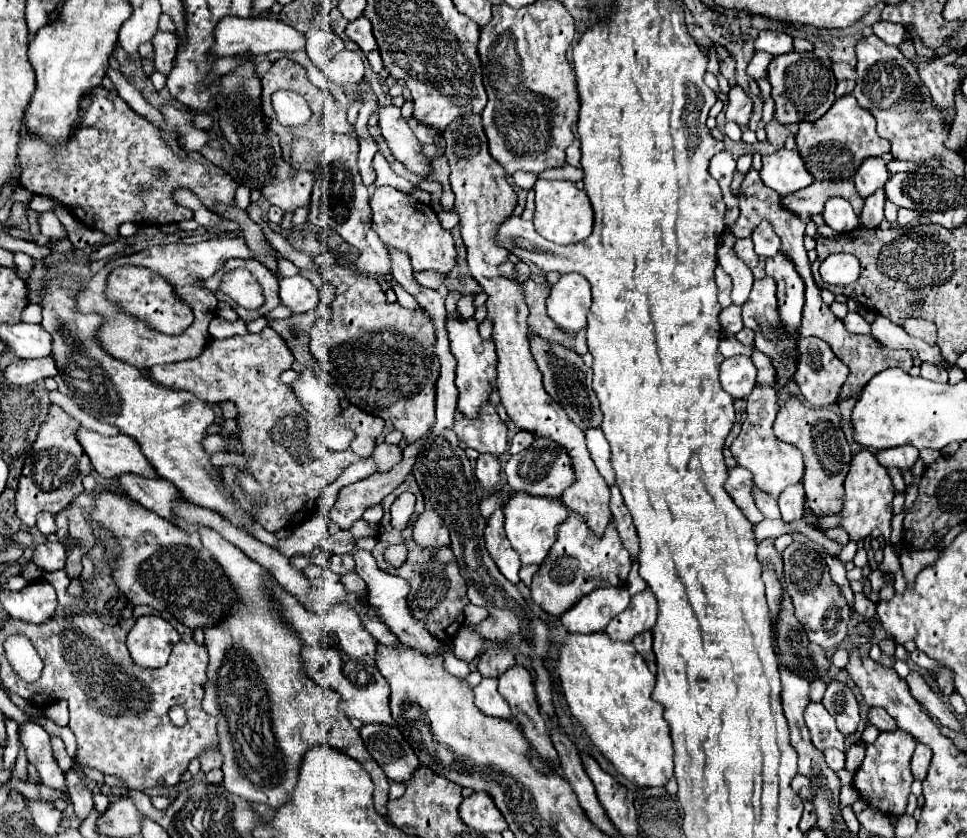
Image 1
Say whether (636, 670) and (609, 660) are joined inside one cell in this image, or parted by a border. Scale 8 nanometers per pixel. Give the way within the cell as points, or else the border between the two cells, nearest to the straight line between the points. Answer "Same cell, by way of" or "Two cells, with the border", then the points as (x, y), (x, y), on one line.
Same cell, by way of (612, 668)

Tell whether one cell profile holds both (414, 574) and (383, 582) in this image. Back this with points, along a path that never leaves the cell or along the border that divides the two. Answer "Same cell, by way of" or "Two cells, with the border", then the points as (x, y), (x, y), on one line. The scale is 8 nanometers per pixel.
Two cells, with the border (371, 552), (382, 571), (403, 577), (410, 584), (407, 604), (412, 617), (415, 620), (421, 621), (426, 626), (426, 629), (441, 642)

